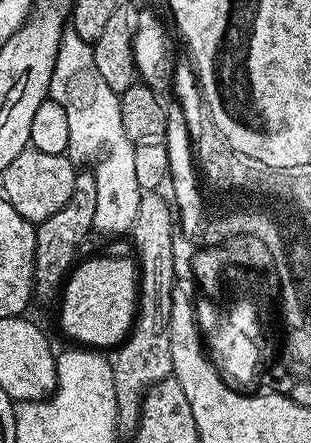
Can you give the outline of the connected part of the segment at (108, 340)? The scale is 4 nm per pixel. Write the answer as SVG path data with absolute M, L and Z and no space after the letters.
M95 256L92 258L92 260L87 260L78 265L68 275L66 281L65 281L65 287L62 289L61 297L63 296L63 305L59 308L59 324L61 327L63 327L63 332L67 336L72 336L73 339L76 340L76 345L79 346L87 346L83 344L92 344L93 347L99 348L95 350L107 350L103 348L107 348L112 344L112 346L118 345L120 342L127 339L127 334L131 330L131 325L135 323L135 314L137 311L137 301L139 299L139 273L137 271L137 264L134 259L128 258L126 260L123 256Z

